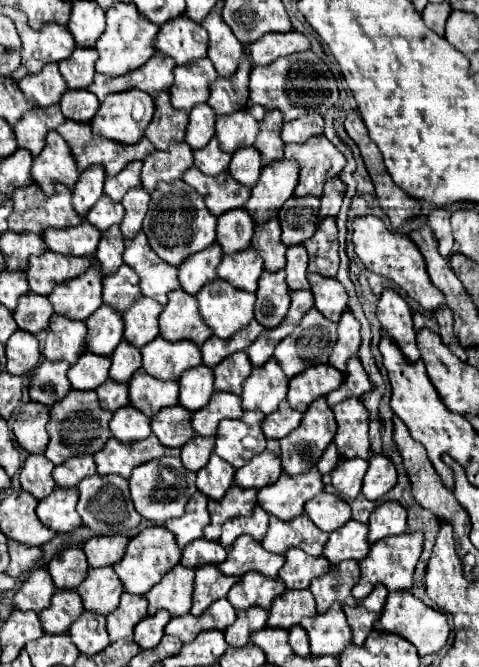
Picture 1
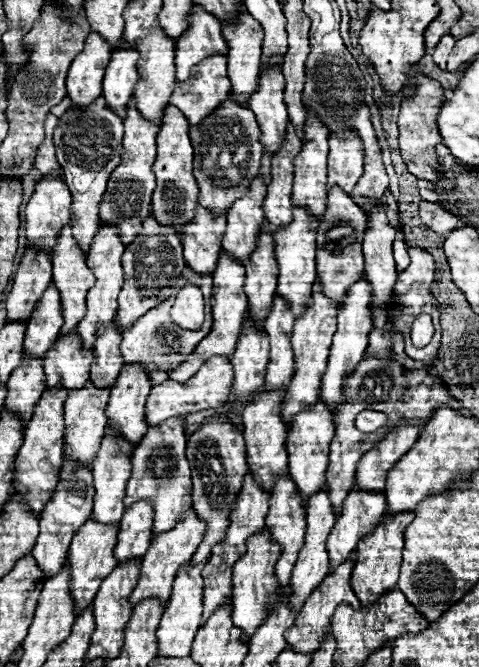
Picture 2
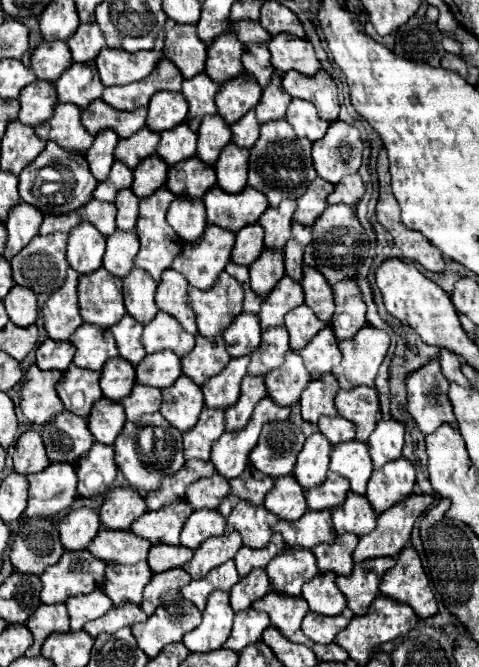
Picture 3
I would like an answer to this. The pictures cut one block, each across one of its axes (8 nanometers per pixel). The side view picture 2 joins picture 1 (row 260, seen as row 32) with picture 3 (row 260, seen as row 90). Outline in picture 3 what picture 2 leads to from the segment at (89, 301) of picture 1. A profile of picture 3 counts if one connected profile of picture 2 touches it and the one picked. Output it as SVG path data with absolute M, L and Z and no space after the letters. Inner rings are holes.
M80 224L80 228L74 228L70 232L66 260L78 274L88 274L102 266L104 248L106 238L100 236L92 224Z

